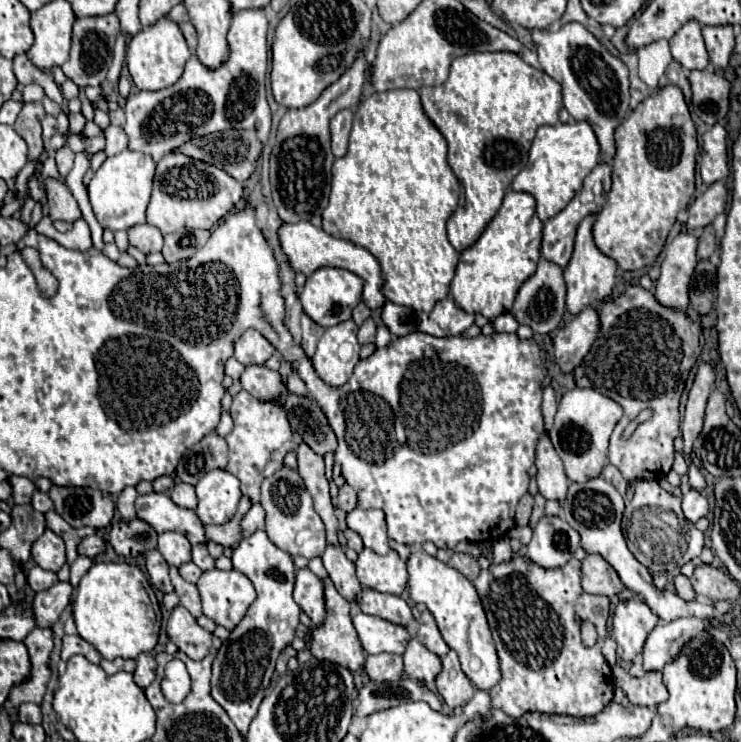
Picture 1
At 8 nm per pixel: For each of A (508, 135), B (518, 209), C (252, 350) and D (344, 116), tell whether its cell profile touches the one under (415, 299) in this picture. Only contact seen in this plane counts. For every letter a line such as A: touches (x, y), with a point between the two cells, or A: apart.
A: touches (449, 166)
B: touches (454, 274)
C: apart
D: touches (349, 136)

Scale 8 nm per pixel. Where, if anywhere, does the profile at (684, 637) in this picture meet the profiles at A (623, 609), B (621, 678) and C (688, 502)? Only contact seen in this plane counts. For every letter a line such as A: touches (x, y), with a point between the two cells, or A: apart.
A: touches (647, 637)
B: touches (654, 670)
C: apart

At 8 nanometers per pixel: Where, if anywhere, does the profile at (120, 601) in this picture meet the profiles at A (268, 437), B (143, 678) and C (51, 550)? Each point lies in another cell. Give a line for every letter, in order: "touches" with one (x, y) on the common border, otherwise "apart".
A: apart
B: touches (142, 652)
C: apart

